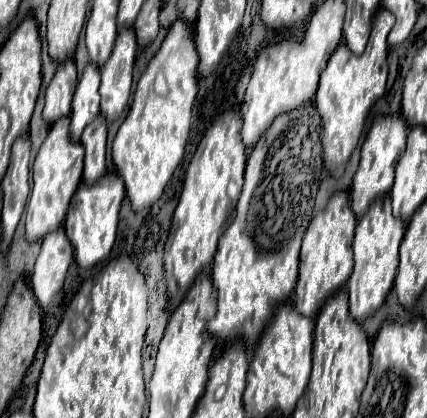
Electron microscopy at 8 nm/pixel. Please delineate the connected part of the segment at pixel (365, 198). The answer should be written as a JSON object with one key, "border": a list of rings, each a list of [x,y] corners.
{"border":[[[378,116],[374,120],[374,124],[368,130],[368,136],[362,144],[362,158],[360,158],[360,166],[358,172],[354,176],[352,182],[352,200],[350,206],[354,210],[356,216],[364,216],[364,212],[370,208],[372,200],[376,200],[378,196],[384,196],[386,192],[390,192],[392,188],[392,180],[394,180],[394,168],[400,160],[400,156],[404,154],[406,148],[406,134],[408,134],[408,126],[404,124],[404,120],[398,116]]]}

